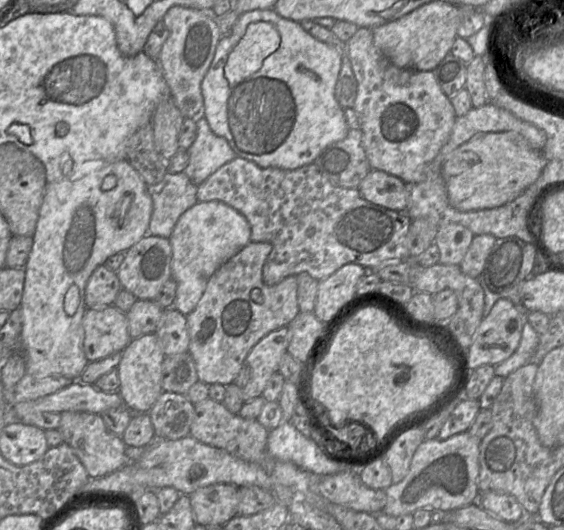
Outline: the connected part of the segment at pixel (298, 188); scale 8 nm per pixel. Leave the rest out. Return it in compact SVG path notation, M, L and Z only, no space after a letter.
M237 156L221 166L197 186L198 201L220 201L240 212L251 226L251 241L268 242L272 250L263 266L263 281L275 285L288 276L306 272L318 281L328 278L342 266L354 263L375 269L386 263L409 258L409 228L412 219L398 212L367 201L358 188L334 185L311 163L297 169L260 167Z

